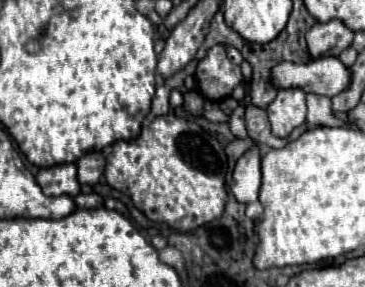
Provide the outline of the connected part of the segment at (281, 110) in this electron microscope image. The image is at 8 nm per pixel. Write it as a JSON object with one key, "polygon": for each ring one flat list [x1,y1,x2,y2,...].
{"polygon":[[281,89,275,101,267,107,271,131,277,137,287,137,295,127,305,123,307,101,301,89]]}

